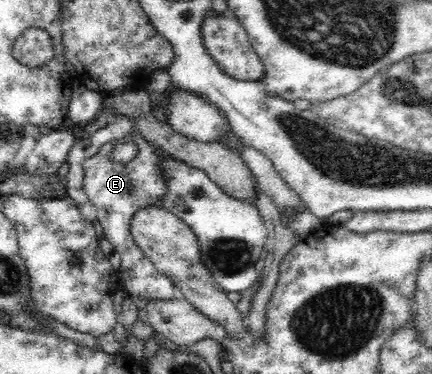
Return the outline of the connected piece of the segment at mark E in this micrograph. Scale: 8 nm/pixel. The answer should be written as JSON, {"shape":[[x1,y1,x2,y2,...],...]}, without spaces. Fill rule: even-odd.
{"shape":[[139,132,126,134,120,142,134,142,138,147,136,158,126,164,113,163,111,154,94,154,84,162,83,189,88,201,96,207,98,222,103,228,102,236,109,240,121,256,119,273,122,274,122,286,138,309,144,309,150,300,172,300,174,298,173,281,161,274,157,268,144,256,144,253,134,242,129,224,136,212,152,205,159,206,165,195,166,179,160,173,160,162,166,156,152,142,146,141]]}

